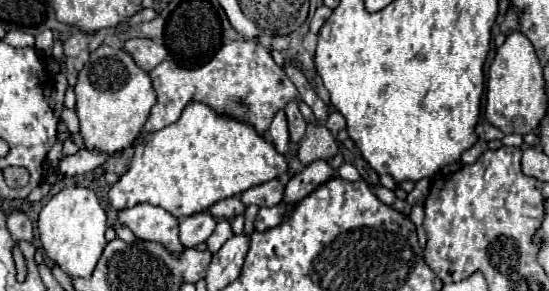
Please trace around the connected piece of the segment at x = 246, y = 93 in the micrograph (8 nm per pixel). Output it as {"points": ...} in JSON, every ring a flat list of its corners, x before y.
{"points":[[256,40,230,42,224,48,220,48,208,64,194,70,180,68,174,62,162,62,150,72,150,78,156,92,156,104,152,106,144,132,156,132,176,122,188,102,200,100,218,112,250,122,260,134,264,134,270,128,274,114,282,110,290,100,298,98,296,86,272,60,270,50,258,44]]}

